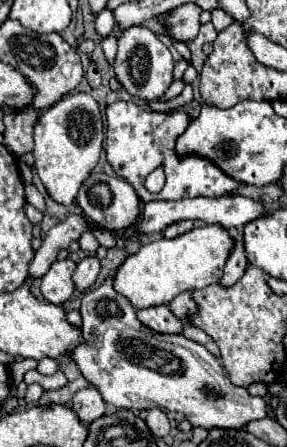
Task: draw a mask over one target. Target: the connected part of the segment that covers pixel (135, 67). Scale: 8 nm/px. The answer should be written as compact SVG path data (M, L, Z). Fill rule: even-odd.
M130 26L118 38L118 54L114 62L114 72L120 84L140 100L158 100L164 90L172 84L172 68L174 60L170 50L158 40L158 36L146 26Z

